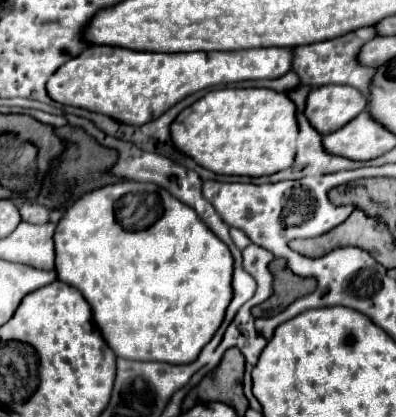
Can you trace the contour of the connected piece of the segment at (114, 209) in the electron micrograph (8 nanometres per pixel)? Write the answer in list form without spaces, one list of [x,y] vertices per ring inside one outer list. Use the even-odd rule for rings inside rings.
[[[111,183],[99,189],[93,189],[89,193],[85,193],[83,197],[79,197],[77,201],[73,201],[65,215],[61,217],[61,221],[55,227],[55,273],[57,279],[77,287],[83,297],[87,299],[87,303],[93,309],[93,319],[95,323],[101,327],[107,345],[113,349],[113,353],[117,357],[123,359],[137,359],[137,361],[167,361],[167,363],[191,363],[197,359],[199,351],[211,341],[213,333],[219,329],[225,309],[233,297],[231,291],[231,275],[233,275],[233,257],[229,253],[229,249],[225,247],[225,243],[209,231],[209,227],[199,219],[199,215],[195,215],[195,211],[191,211],[189,205],[181,203],[179,199],[175,199],[169,191],[153,185],[153,183]],[[121,199],[135,199],[135,209],[127,209],[127,201],[123,203]]]

